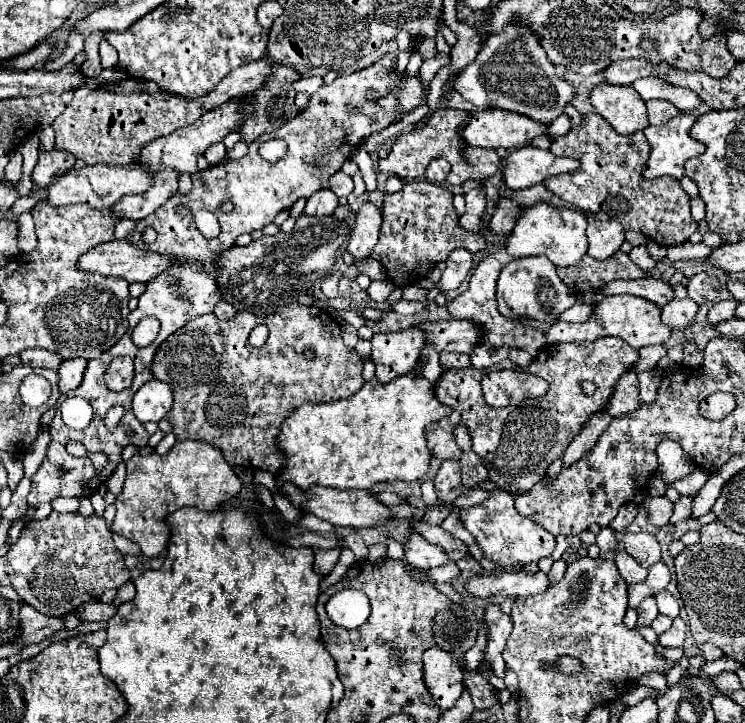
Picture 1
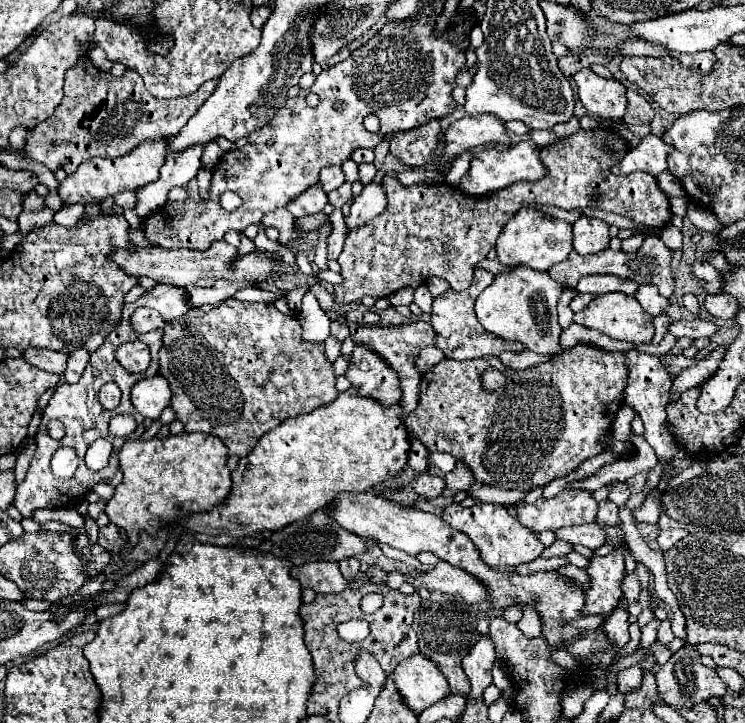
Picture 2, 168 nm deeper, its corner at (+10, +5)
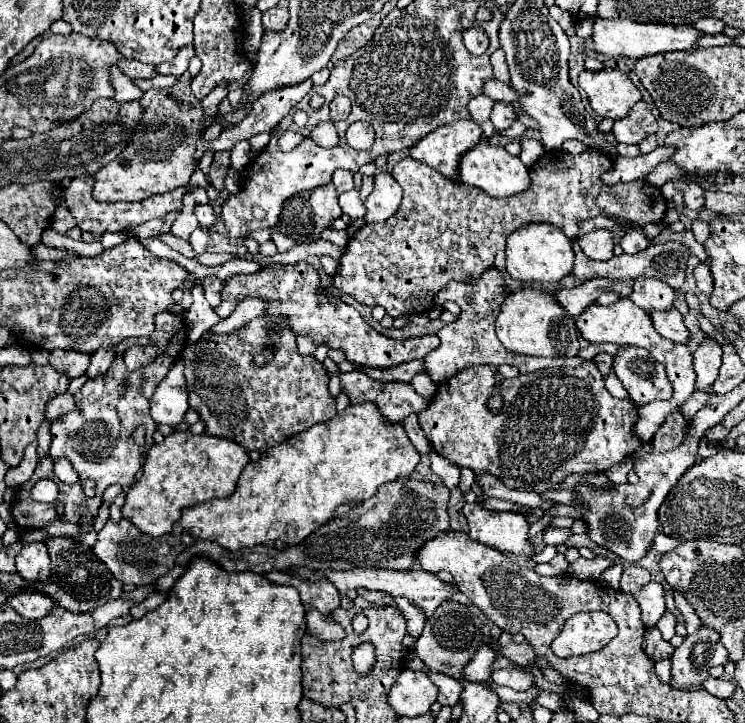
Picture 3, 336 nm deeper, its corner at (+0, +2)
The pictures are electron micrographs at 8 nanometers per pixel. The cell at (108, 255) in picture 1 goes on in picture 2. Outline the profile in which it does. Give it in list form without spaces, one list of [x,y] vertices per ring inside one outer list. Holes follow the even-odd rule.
[[[218,242],[210,250],[204,252],[192,252],[192,250],[166,250],[166,248],[138,248],[136,252],[116,250],[110,260],[118,262],[128,274],[132,276],[150,276],[158,280],[160,284],[170,284],[184,288],[190,298],[192,306],[198,308],[202,304],[222,304],[224,300],[232,298],[234,292],[250,286],[252,282],[264,282],[268,276],[272,276],[278,268],[264,252],[251,252],[242,258],[236,258],[236,248],[232,248],[228,242]],[[234,266],[234,272],[230,270]]]

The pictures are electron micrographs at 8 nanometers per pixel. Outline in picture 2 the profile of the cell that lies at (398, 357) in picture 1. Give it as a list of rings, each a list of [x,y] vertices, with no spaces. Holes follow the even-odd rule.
[[[362,346],[354,348],[350,366],[344,374],[360,396],[378,400],[384,408],[394,406],[402,400],[402,390],[398,382],[398,374],[378,358],[378,354],[370,354],[370,350],[362,350]]]

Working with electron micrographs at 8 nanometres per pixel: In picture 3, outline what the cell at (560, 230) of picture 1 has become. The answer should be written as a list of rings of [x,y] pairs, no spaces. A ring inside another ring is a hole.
[[[548,223],[522,225],[512,235],[508,235],[506,245],[506,271],[516,281],[538,281],[538,283],[558,283],[574,267],[572,239],[564,235],[562,229]]]

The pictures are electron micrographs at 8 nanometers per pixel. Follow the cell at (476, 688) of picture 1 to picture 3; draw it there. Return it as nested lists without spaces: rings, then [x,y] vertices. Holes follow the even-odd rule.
[[[454,601],[454,605],[442,603],[438,607],[438,617],[426,619],[424,631],[422,631],[420,639],[416,641],[416,655],[432,671],[460,679],[462,669],[468,665],[468,661],[476,655],[476,651],[482,645],[482,639],[484,639],[482,627],[486,621],[488,621],[486,615],[476,607],[468,607],[468,605],[462,605],[456,601]]]

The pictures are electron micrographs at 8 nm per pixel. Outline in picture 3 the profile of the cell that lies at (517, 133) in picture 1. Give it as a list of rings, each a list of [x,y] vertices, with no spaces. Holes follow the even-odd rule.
[[[472,119],[456,121],[420,139],[410,149],[410,157],[426,163],[444,177],[456,181],[456,165],[460,165],[460,157],[464,157],[468,149],[474,149],[480,137],[482,137],[482,127]]]

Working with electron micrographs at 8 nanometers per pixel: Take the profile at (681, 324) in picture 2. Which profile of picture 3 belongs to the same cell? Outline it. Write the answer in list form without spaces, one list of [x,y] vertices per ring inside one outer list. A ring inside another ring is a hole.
[[[670,309],[670,311],[650,311],[650,317],[654,321],[654,327],[656,331],[674,341],[674,343],[688,343],[690,341],[690,331],[686,329],[684,321],[682,321],[682,315],[676,311],[676,309]]]

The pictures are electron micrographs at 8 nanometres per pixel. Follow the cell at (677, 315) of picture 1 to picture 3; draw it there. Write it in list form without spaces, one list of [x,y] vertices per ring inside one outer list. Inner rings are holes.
[[[638,277],[634,281],[634,291],[630,299],[644,311],[648,309],[668,311],[674,307],[674,289],[664,285],[660,279]]]

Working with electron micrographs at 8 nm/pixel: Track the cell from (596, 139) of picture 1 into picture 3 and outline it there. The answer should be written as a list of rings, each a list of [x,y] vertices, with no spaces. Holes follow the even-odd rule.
[[[586,149],[584,153],[568,159],[568,153],[558,151],[546,151],[540,161],[532,167],[532,185],[530,189],[506,197],[506,199],[492,199],[484,191],[476,187],[468,187],[460,181],[446,179],[444,175],[432,171],[428,165],[416,161],[416,159],[402,159],[394,165],[392,177],[398,181],[398,185],[404,189],[402,205],[384,223],[368,223],[360,231],[356,231],[346,247],[346,253],[340,259],[340,267],[334,275],[334,287],[358,303],[364,305],[382,305],[388,315],[400,317],[408,311],[426,311],[432,305],[432,299],[436,293],[448,283],[448,281],[462,281],[472,283],[480,279],[480,275],[494,265],[494,255],[498,249],[506,247],[506,237],[522,227],[524,223],[552,223],[570,239],[576,239],[578,235],[578,223],[584,219],[592,219],[598,215],[616,215],[630,221],[636,221],[638,225],[648,223],[662,223],[666,213],[666,199],[662,197],[660,189],[654,185],[648,185],[648,181],[632,181],[622,185],[604,185],[600,181],[602,171],[608,171],[614,165],[612,157],[606,153],[600,153],[598,149]]]

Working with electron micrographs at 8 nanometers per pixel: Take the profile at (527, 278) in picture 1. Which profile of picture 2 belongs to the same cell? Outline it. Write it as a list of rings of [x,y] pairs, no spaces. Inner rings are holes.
[[[518,266],[518,270],[508,270],[508,272],[498,274],[494,278],[492,286],[488,286],[478,296],[476,316],[478,316],[478,322],[498,338],[522,342],[524,348],[528,348],[532,352],[556,354],[560,350],[560,332],[562,332],[562,328],[558,324],[558,312],[556,312],[556,304],[558,304],[560,294],[562,294],[562,288],[548,276],[548,272],[536,272],[536,270],[530,270],[526,266]]]

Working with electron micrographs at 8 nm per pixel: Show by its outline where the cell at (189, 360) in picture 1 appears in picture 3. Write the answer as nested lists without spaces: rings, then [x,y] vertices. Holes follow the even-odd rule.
[[[265,315],[254,317],[250,323],[230,335],[216,335],[206,331],[198,341],[188,343],[182,353],[190,409],[198,411],[208,435],[232,439],[246,451],[266,451],[316,423],[330,421],[336,415],[336,397],[328,391],[330,377],[326,367],[314,355],[302,357],[298,353],[296,336],[286,326],[284,319],[278,319],[271,328],[269,320]],[[269,340],[273,343],[272,361],[268,361],[268,365],[256,365],[254,355],[265,350]]]

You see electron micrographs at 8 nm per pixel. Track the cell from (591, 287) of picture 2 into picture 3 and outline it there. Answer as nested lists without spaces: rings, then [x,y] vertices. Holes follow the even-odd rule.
[[[590,279],[572,289],[558,289],[556,299],[572,315],[578,317],[586,307],[590,307],[604,291],[614,291],[618,297],[628,297],[632,293],[632,281],[610,281],[610,279]]]

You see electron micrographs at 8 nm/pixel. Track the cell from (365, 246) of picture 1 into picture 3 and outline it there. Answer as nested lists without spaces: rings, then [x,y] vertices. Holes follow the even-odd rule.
[[[378,173],[374,175],[374,191],[368,195],[364,201],[366,205],[366,223],[376,223],[376,221],[386,221],[396,213],[402,201],[402,189],[394,181],[390,173]]]

